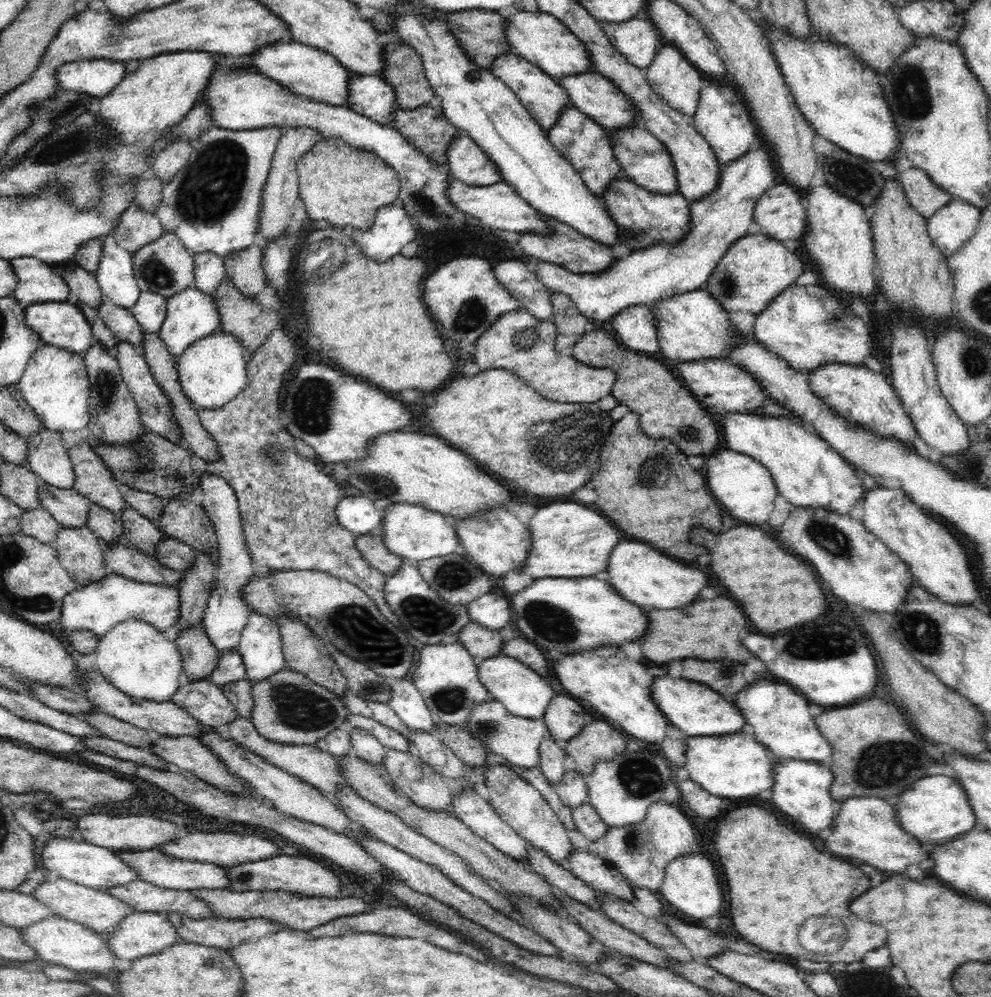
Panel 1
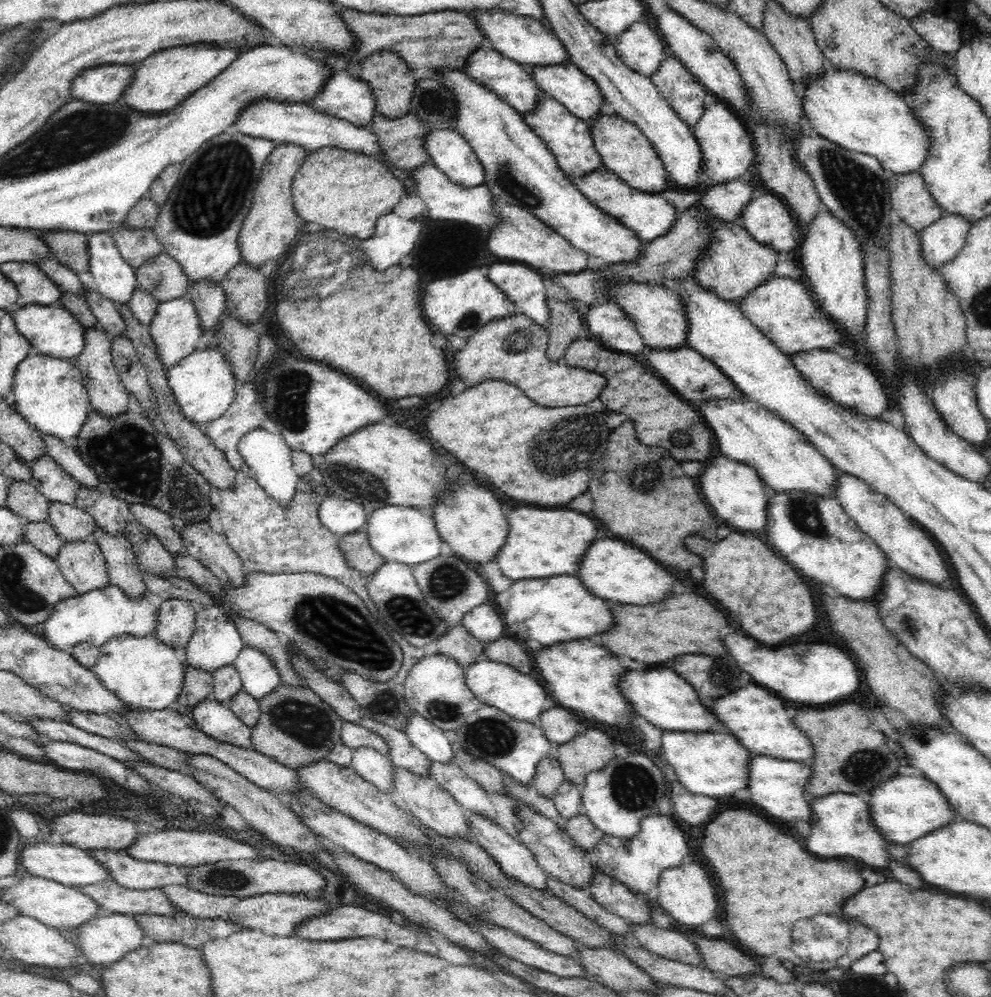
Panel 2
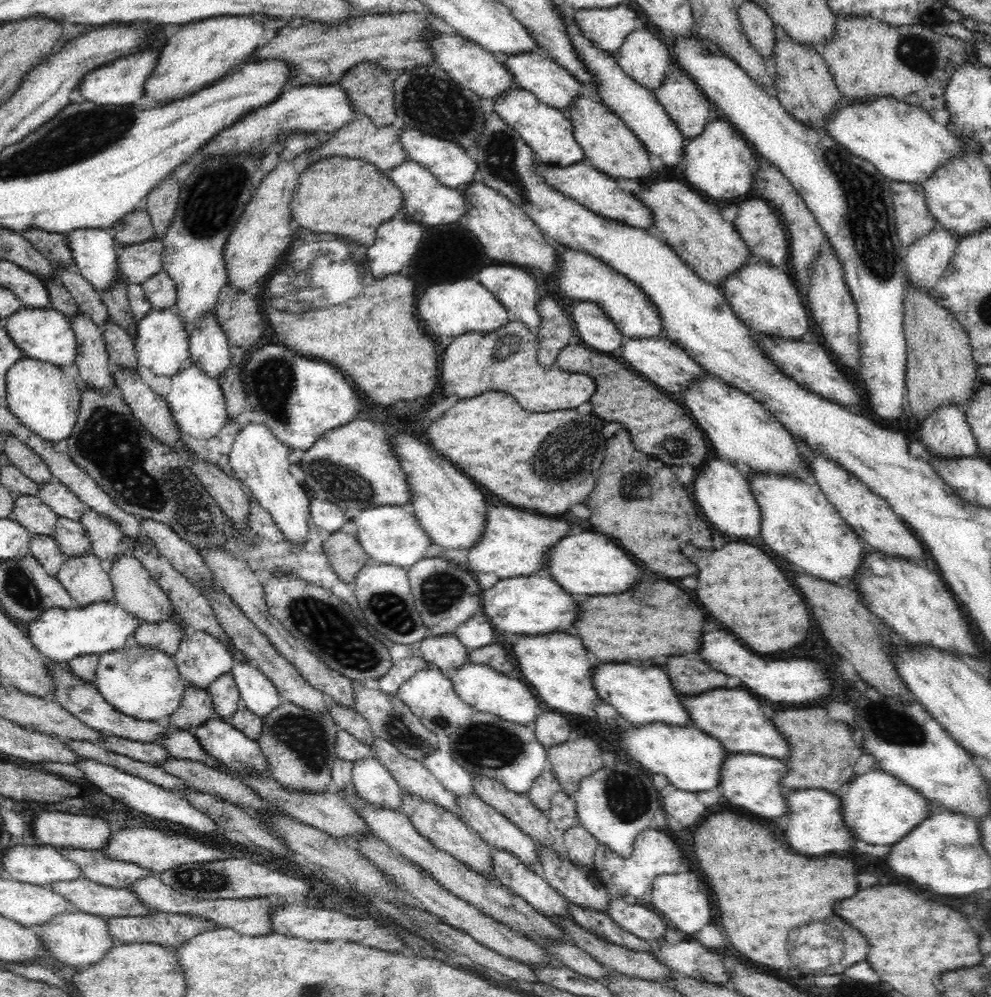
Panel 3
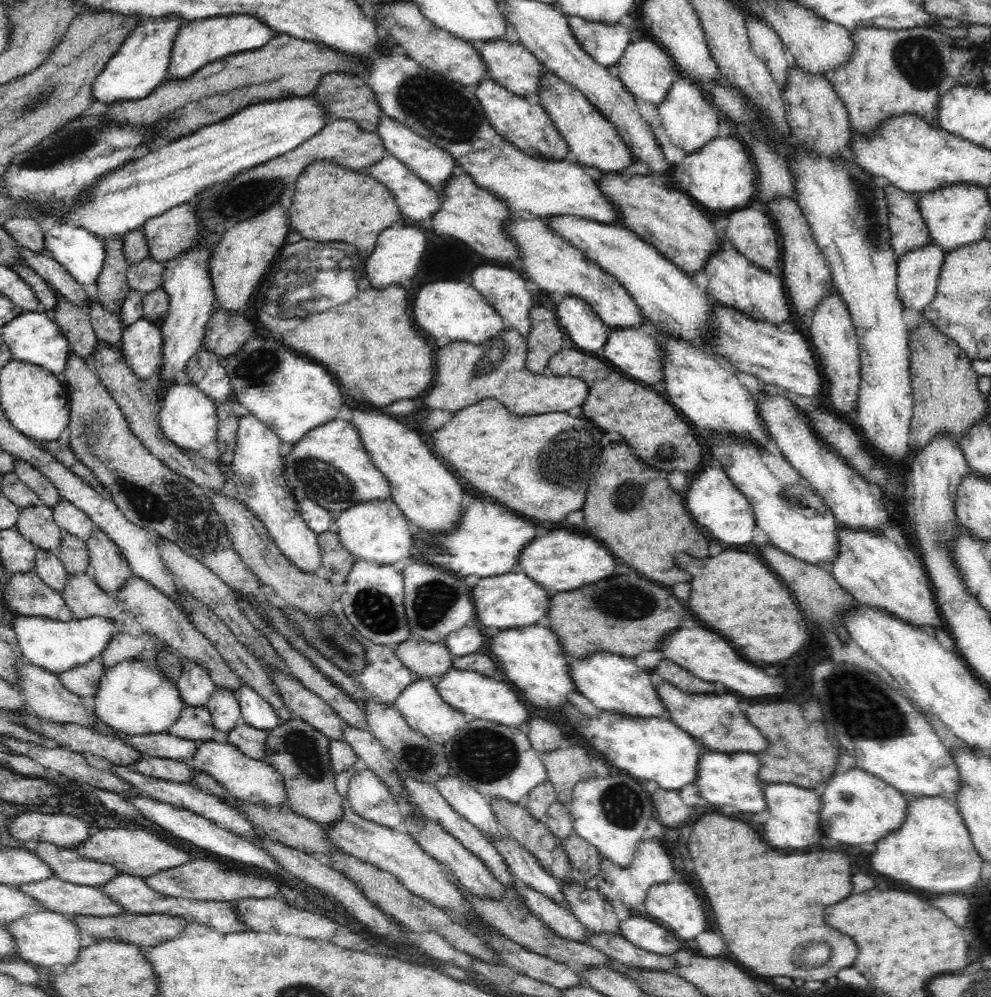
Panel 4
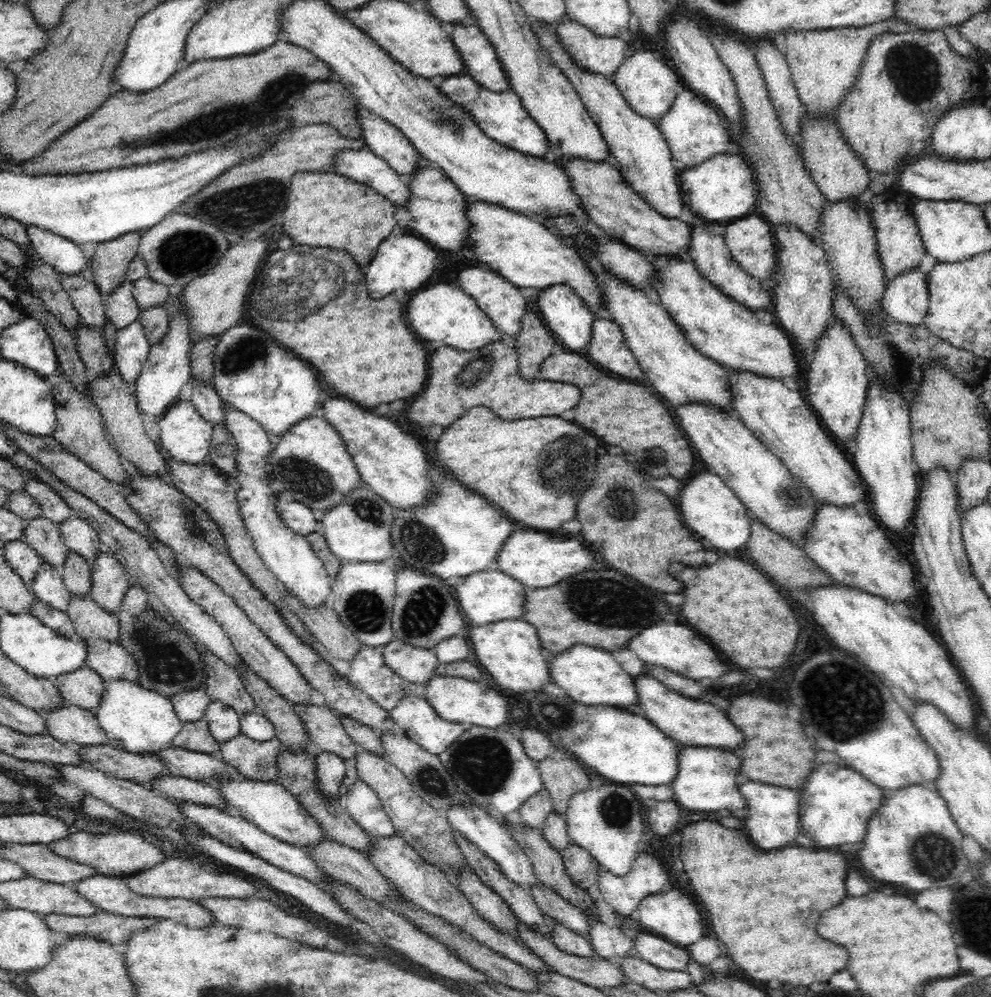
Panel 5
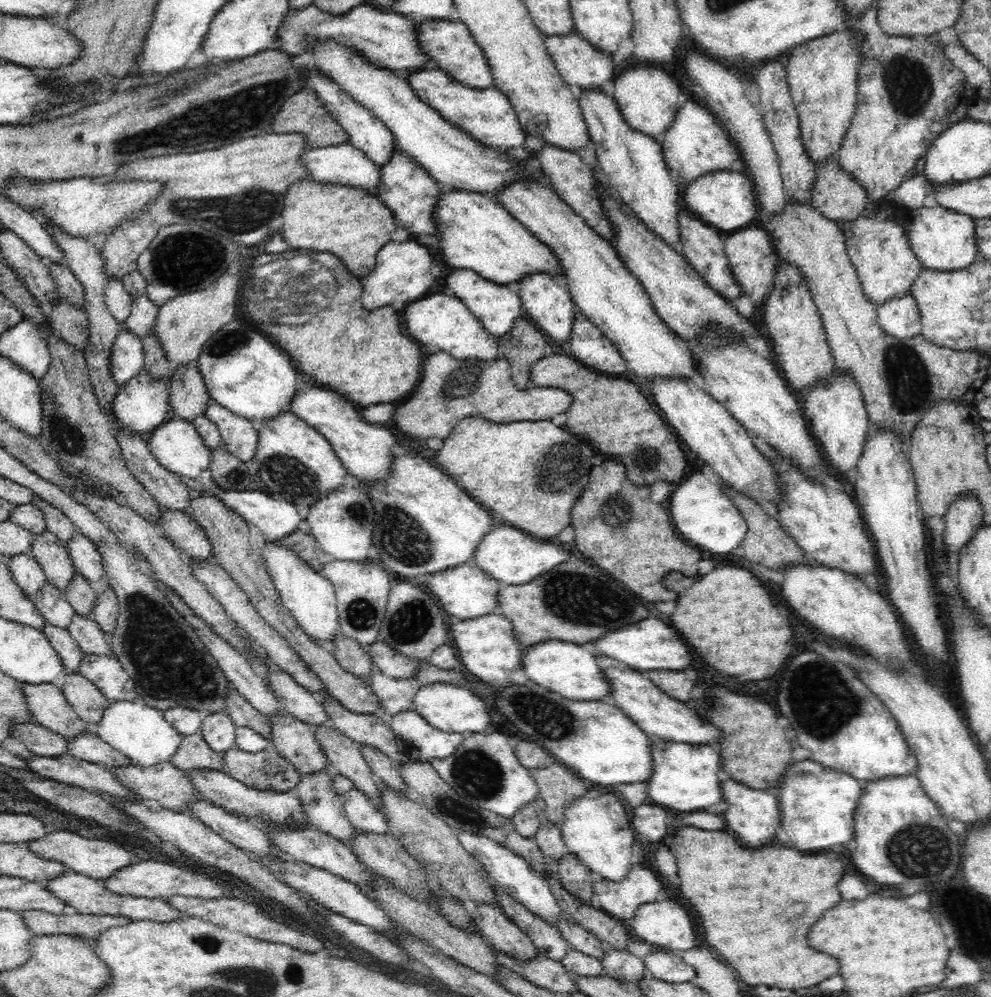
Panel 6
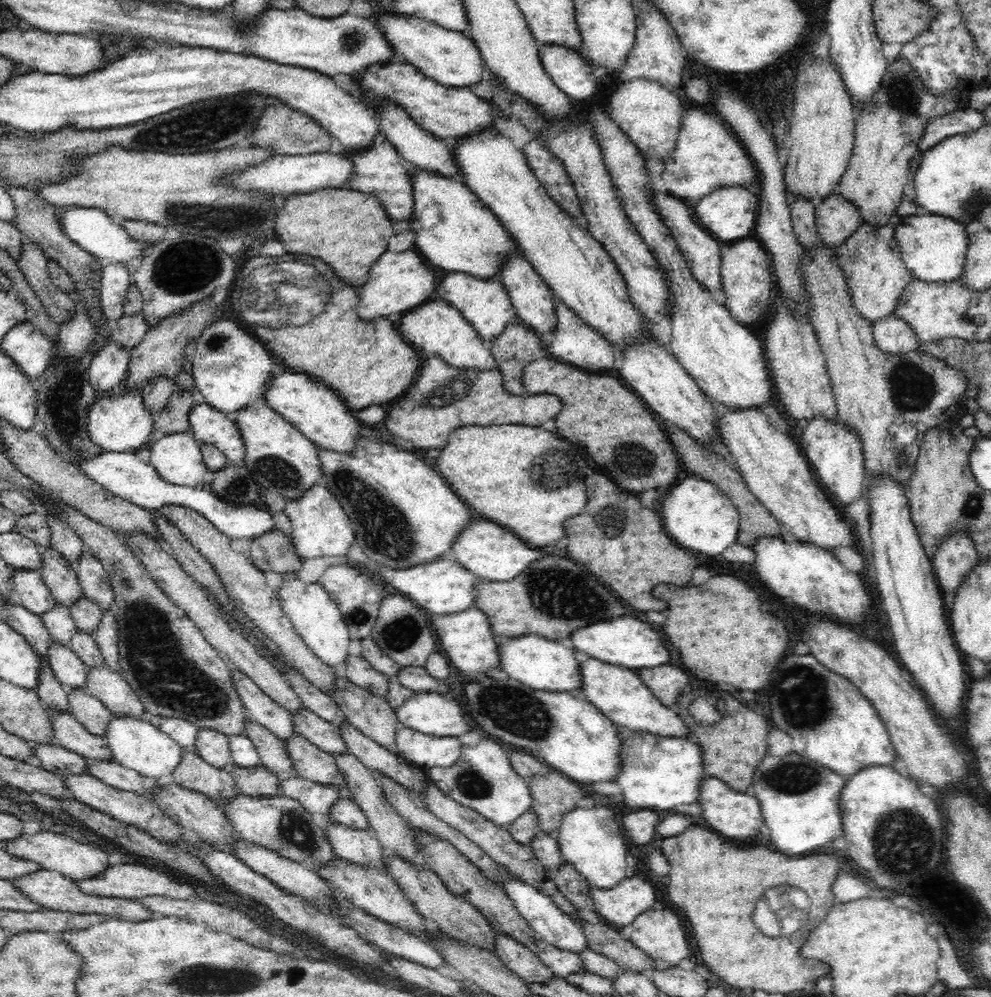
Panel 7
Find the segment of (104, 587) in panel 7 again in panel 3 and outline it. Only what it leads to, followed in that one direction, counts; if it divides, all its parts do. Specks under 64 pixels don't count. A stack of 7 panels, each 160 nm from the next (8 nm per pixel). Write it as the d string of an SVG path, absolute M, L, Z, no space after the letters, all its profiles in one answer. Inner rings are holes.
M57 479L51 480L39 488L39 497L46 503L54 514L64 518L80 519L85 504L68 487Z

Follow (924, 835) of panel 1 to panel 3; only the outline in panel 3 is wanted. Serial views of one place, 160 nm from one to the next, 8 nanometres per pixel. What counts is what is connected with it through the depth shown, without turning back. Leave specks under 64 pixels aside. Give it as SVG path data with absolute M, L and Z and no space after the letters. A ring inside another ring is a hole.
M883 770L859 774L850 784L840 788L837 794L842 798L847 816L846 823L850 825L854 835L859 835L860 840L874 846L882 844L892 846L898 843L912 829L918 827L920 822L926 821L931 816L932 802L924 798L915 787L908 786L903 779L886 774Z

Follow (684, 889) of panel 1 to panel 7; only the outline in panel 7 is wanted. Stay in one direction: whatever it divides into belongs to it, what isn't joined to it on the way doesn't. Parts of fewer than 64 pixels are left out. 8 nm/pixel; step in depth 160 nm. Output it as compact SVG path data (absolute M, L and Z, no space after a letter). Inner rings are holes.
M672 910L642 911L628 926L628 932L629 941L654 960L677 966L680 960L690 957L682 920Z

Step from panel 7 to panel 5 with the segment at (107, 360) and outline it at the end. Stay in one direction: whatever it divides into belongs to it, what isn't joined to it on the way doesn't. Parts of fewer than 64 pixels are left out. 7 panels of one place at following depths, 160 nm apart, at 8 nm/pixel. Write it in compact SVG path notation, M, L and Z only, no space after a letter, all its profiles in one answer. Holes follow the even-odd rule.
M139 320L117 332L114 363L124 381L133 385L138 380L150 350L151 340Z

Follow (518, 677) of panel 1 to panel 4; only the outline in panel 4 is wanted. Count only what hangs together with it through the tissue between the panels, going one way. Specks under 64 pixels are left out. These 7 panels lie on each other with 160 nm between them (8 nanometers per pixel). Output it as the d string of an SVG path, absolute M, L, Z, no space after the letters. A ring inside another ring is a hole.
M452 667L446 674L436 679L436 688L439 688L440 698L444 699L444 703L469 718L486 719L504 726L518 726L524 720L528 720L528 712L510 684L494 682L494 679L480 674L479 671L458 670Z

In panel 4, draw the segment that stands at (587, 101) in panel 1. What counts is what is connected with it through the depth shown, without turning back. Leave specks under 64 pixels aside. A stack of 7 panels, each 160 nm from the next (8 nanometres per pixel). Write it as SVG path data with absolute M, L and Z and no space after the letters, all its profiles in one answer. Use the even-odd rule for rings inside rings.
M504 39L488 43L481 43L480 41L469 41L469 43L482 54L483 61L487 65L488 78L520 97L534 100L540 96L542 82L548 76L548 70L522 43L510 43Z

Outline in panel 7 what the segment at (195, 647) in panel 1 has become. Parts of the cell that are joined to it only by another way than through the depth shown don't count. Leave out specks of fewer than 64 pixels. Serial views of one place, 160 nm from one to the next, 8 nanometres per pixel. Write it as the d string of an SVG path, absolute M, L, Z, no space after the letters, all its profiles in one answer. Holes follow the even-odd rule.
M194 748L184 752L180 764L169 778L182 788L197 790L214 802L218 802L222 797L231 797L240 791L229 772L204 762L200 755L196 755Z

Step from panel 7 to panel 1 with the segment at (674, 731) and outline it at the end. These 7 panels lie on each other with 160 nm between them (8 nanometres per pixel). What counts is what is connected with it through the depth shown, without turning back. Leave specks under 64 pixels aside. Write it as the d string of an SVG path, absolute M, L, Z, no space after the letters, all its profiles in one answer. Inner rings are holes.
M758 680L732 698L735 698L735 704L743 710L744 716L747 716L749 731L776 759L829 764L835 750L823 737L817 721L814 721L814 716L810 714L810 700L796 691L796 688L790 684Z

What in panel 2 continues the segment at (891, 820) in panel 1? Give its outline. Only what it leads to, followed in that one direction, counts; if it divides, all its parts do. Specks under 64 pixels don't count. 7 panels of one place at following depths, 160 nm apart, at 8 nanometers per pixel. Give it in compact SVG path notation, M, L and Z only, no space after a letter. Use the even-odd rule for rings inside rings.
M832 793L826 797L815 797L812 800L815 820L810 826L810 836L806 838L808 850L812 854L824 856L824 858L836 858L836 856L854 856L864 860L866 864L884 868L890 862L890 856L884 852L884 846L890 846L886 835L876 827L873 820L873 812L870 811L870 803L866 799L855 794Z

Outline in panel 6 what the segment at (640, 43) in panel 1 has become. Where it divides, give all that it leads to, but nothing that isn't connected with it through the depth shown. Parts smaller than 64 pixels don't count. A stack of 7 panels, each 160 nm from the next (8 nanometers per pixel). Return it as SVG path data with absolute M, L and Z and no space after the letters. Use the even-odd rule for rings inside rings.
M640 63L631 69L625 69L615 80L615 101L627 123L635 130L643 131L654 139L661 139L673 122L677 108L688 100L688 96L676 86L676 82L652 63Z

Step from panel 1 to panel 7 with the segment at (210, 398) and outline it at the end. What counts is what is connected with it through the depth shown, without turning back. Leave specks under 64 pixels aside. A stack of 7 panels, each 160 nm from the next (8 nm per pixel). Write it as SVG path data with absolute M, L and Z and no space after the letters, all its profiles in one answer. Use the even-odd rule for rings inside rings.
M174 431L168 434L156 435L152 439L151 457L148 464L154 467L159 477L175 486L206 487L204 474L208 467L204 464L200 444L190 431Z

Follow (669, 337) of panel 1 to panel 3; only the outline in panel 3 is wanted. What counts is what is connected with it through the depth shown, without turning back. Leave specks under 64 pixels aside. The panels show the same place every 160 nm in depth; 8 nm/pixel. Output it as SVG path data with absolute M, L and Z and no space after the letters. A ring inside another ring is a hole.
M556 244L561 259L560 274L556 284L568 296L579 301L595 302L603 307L612 322L623 332L624 338L664 338L662 317L658 307L651 302L644 290L640 290L631 279L616 272L591 254L575 251Z

